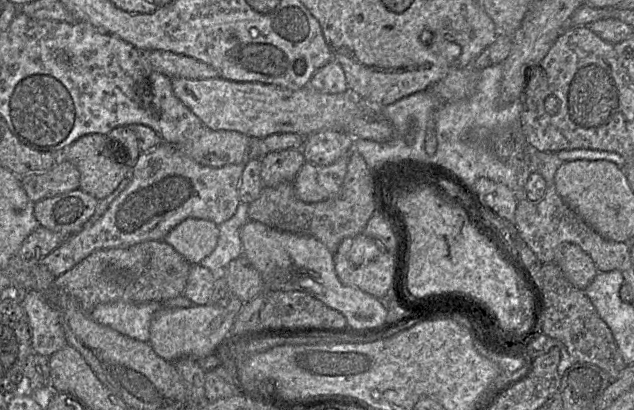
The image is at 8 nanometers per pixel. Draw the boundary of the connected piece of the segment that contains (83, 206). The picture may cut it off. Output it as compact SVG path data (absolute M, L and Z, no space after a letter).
M78 188L35 202L34 214L41 226L73 235L91 218L97 202L95 197Z

